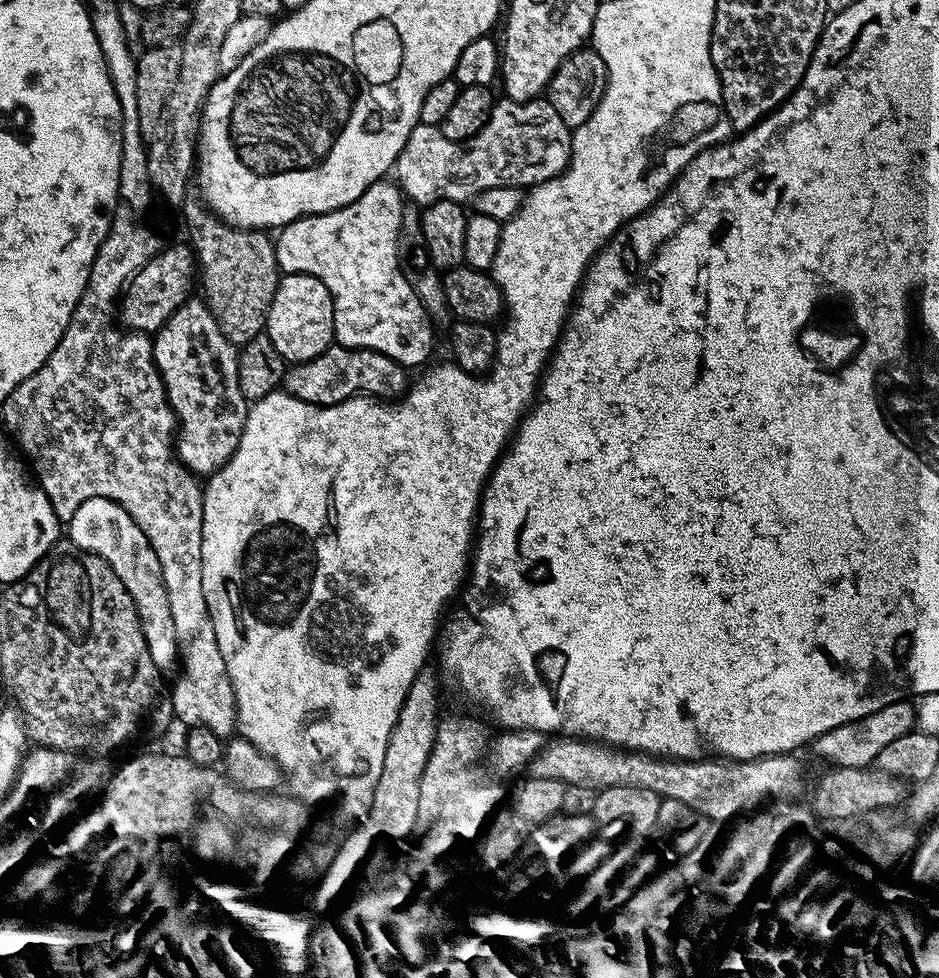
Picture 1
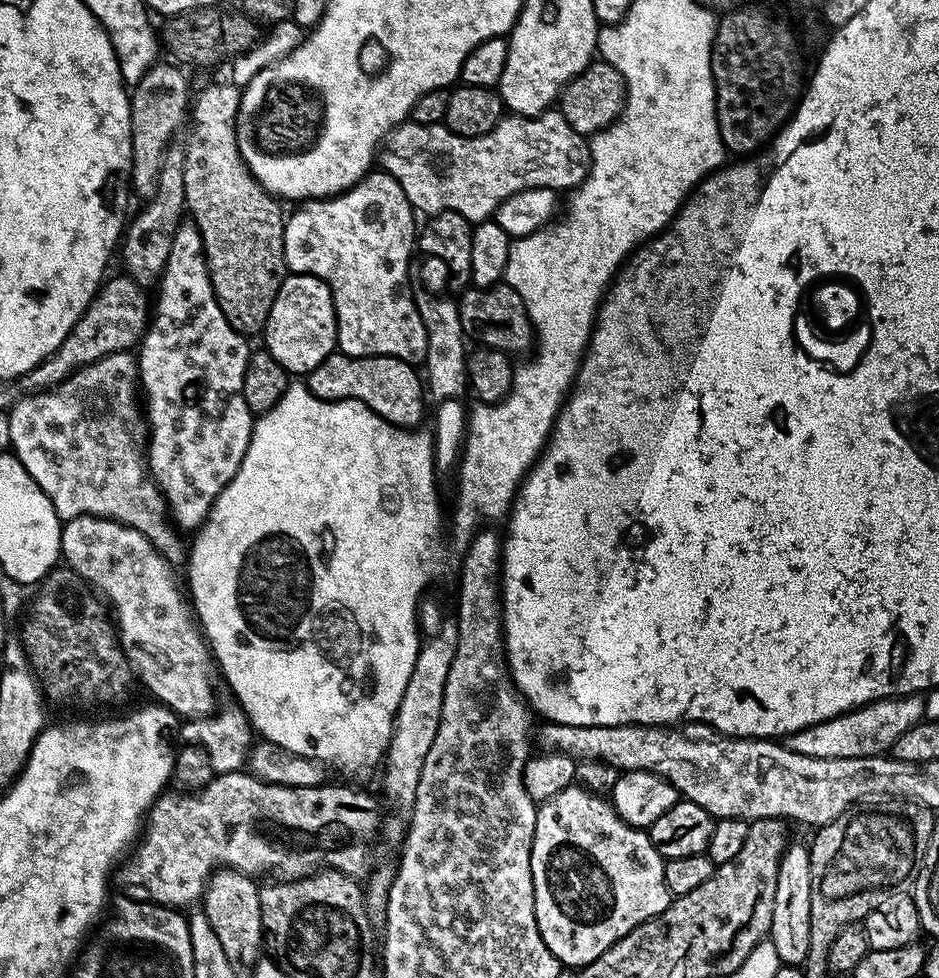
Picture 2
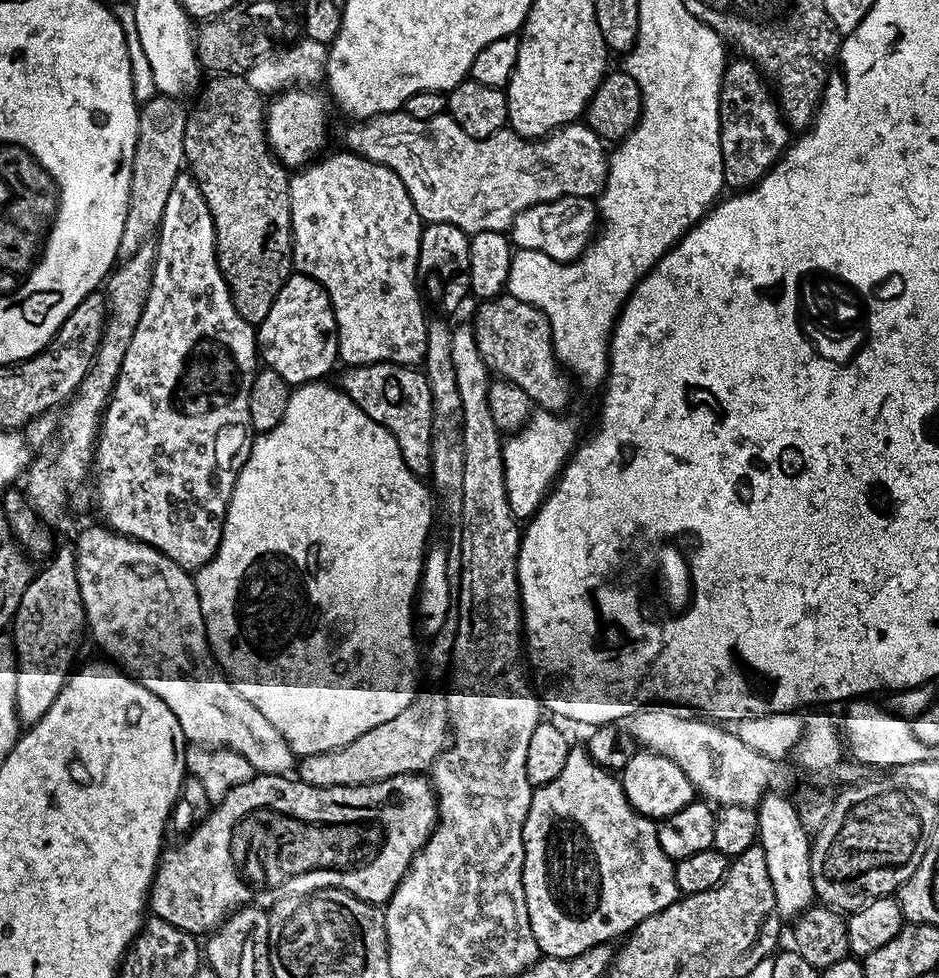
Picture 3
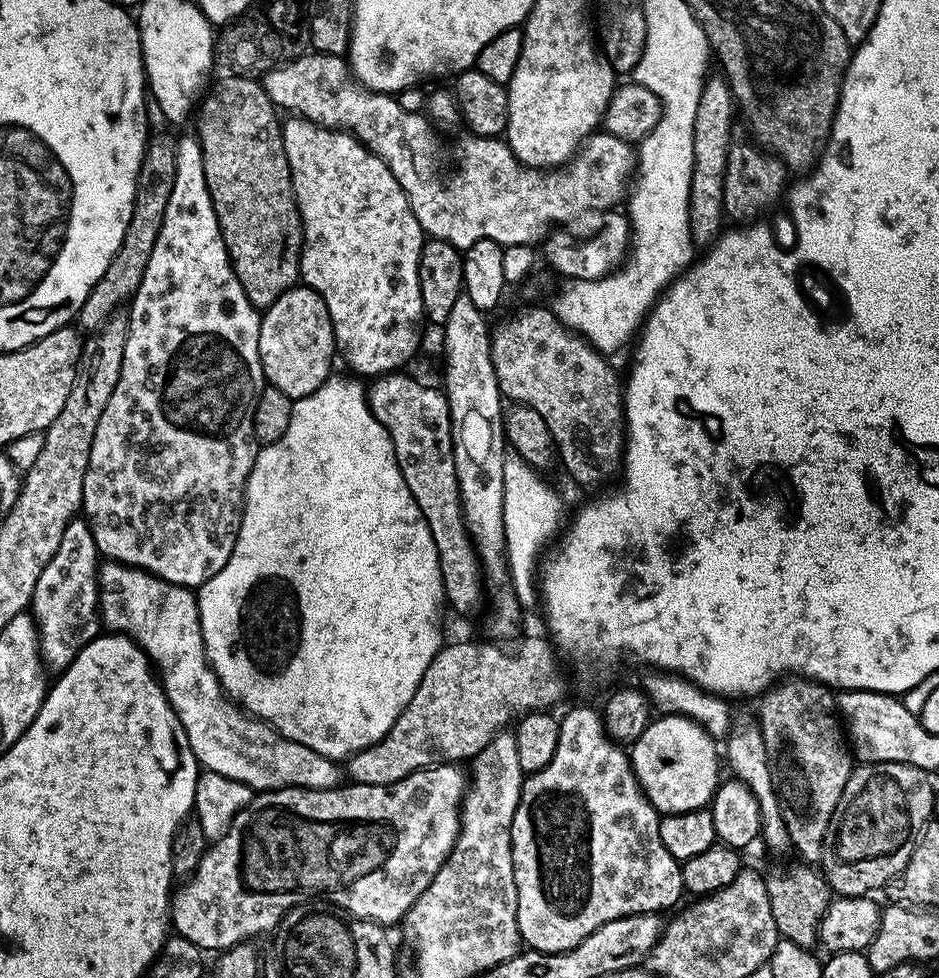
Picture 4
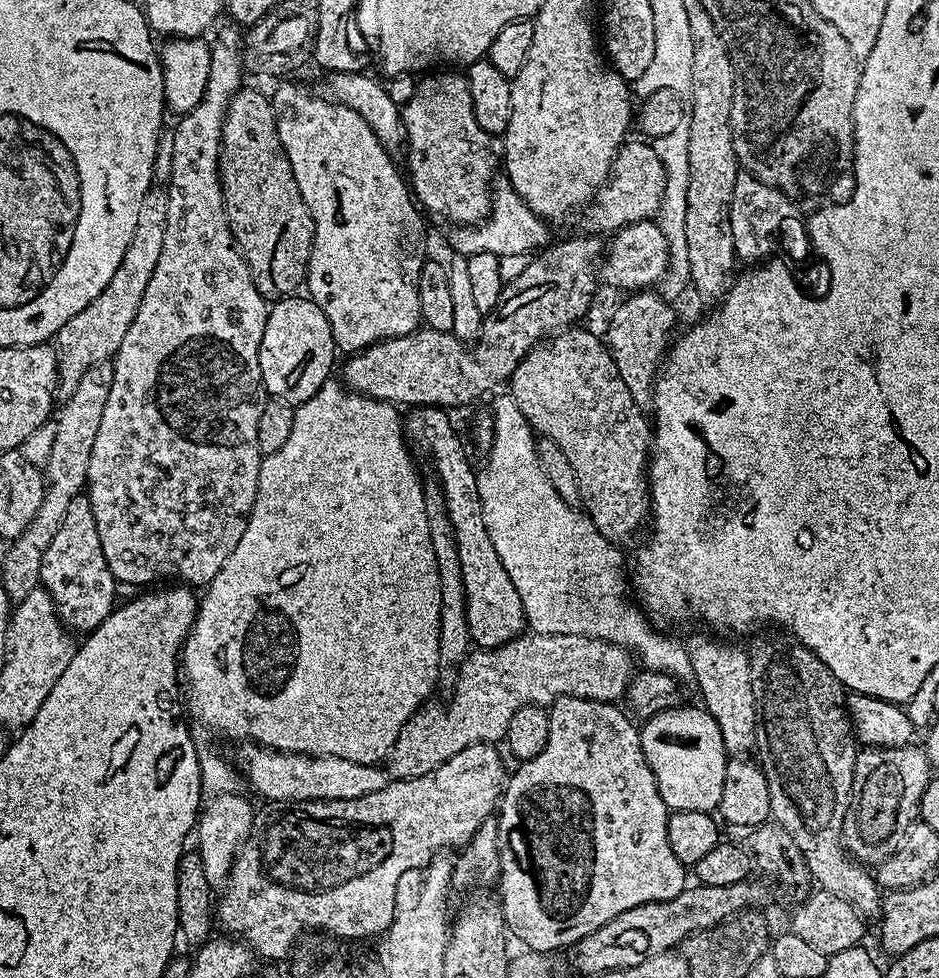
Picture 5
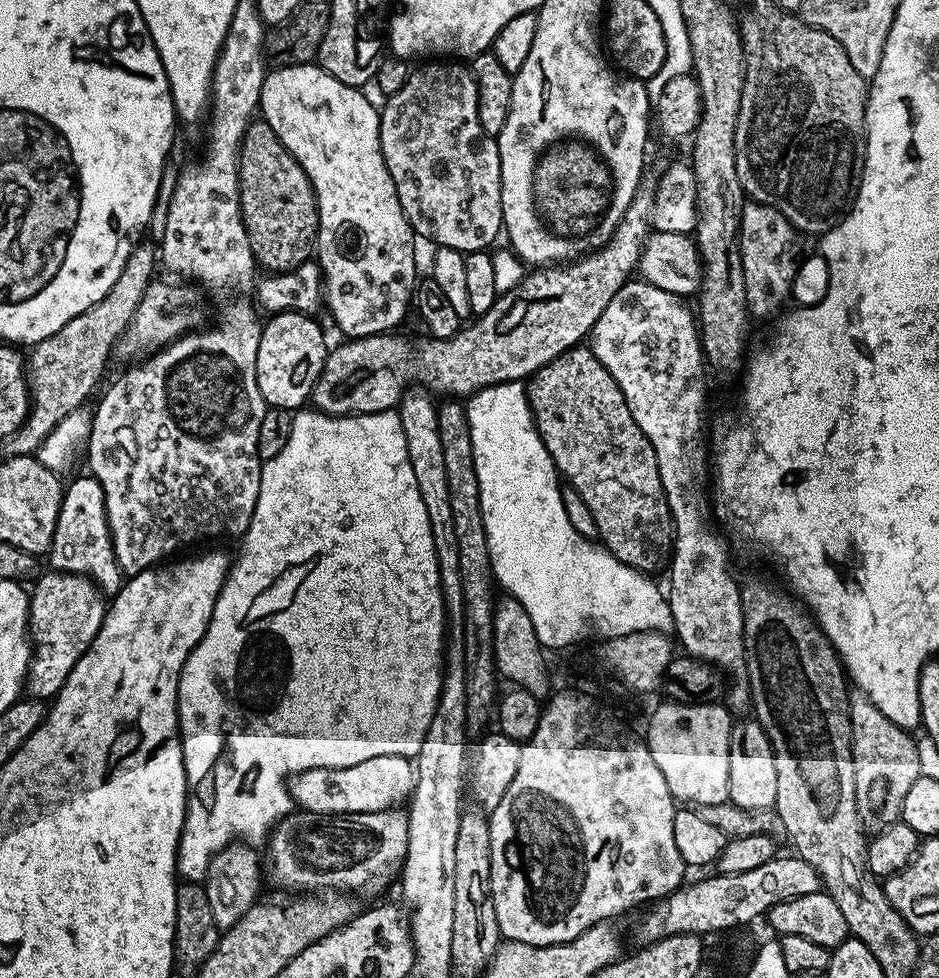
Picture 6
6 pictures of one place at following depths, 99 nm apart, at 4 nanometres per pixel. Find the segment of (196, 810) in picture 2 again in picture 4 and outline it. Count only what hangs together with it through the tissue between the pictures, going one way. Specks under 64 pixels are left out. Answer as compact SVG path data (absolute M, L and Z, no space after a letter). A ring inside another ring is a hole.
M455 763L435 764L431 768L418 770L401 781L390 785L362 785L349 783L349 788L337 786L335 788L275 788L273 792L261 792L253 795L243 810L232 819L231 826L221 840L215 841L204 853L202 862L198 862L198 870L189 876L173 891L170 897L170 924L175 935L184 936L194 946L198 946L205 953L219 954L225 948L233 948L236 944L243 944L245 940L260 938L263 932L275 933L292 908L305 902L315 901L315 896L325 896L329 905L335 906L350 916L357 916L363 920L372 920L376 924L393 926L400 924L410 906L416 901L418 883L427 886L436 877L436 871L444 864L444 859L450 854L454 842L460 833L460 806L466 791L466 772L463 767Z

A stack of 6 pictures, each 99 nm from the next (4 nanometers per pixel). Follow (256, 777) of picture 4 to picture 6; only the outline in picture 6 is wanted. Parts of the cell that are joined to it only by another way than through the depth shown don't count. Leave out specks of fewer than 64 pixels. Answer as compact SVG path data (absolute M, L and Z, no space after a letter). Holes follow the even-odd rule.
M383 756L382 758L366 758L366 762L358 762L358 766L349 768L308 768L288 780L288 792L292 795L293 805L297 809L323 816L338 814L362 814L363 812L382 812L387 808L403 805L411 797L416 785L416 769L413 761L406 756Z

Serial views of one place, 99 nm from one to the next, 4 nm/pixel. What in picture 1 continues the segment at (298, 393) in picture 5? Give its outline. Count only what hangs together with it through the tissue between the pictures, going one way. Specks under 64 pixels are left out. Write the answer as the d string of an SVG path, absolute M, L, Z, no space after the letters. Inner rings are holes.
M301 272L281 275L274 302L270 302L266 334L286 362L309 360L322 354L334 340L330 290L318 278Z

